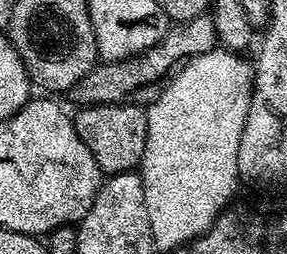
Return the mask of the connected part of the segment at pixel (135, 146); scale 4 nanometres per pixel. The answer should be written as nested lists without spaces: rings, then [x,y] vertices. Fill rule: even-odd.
[[[122,102],[104,106],[85,106],[76,111],[73,121],[77,136],[81,136],[89,152],[93,152],[93,160],[97,160],[104,175],[126,174],[134,171],[142,163],[147,139],[147,111],[142,105]]]

